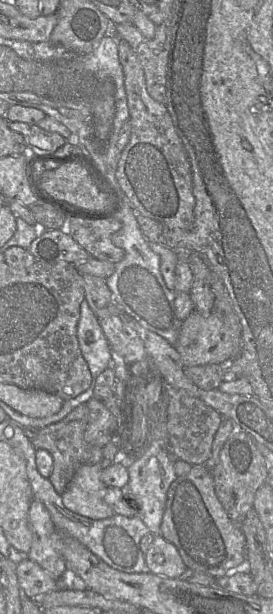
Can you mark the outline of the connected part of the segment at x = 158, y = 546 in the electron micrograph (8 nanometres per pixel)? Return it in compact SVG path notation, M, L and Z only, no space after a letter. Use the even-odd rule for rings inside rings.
M161 534L155 535L146 552L145 562L151 573L175 579L179 579L188 568L176 547Z

